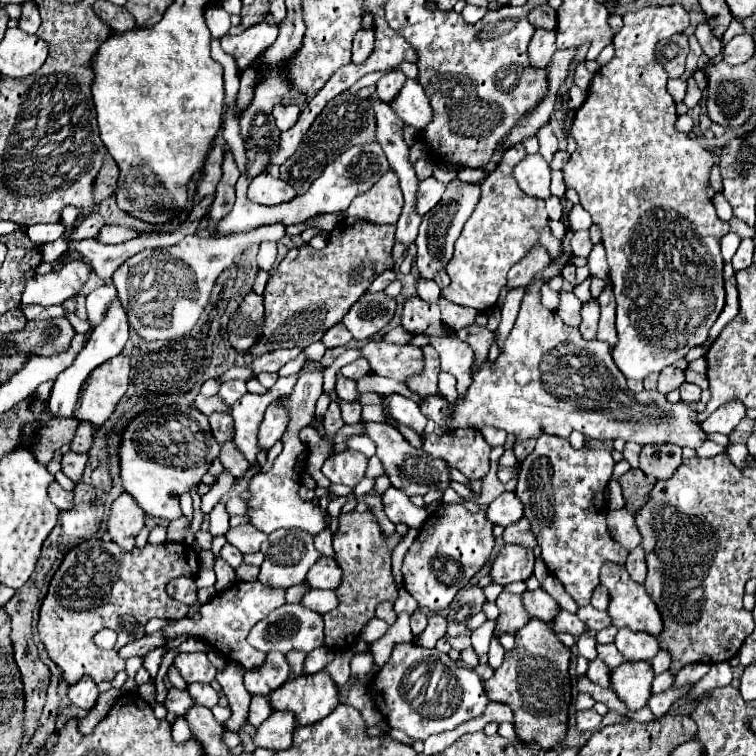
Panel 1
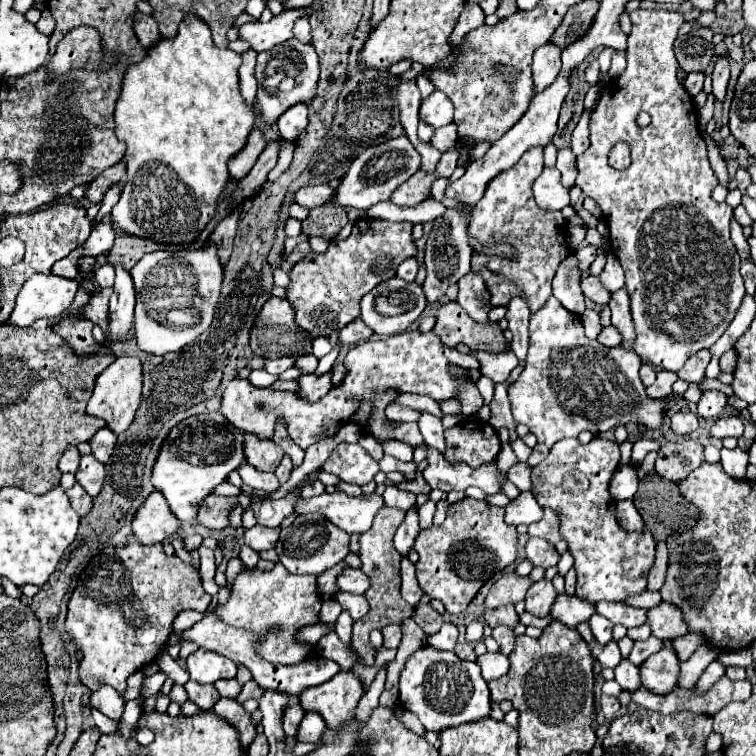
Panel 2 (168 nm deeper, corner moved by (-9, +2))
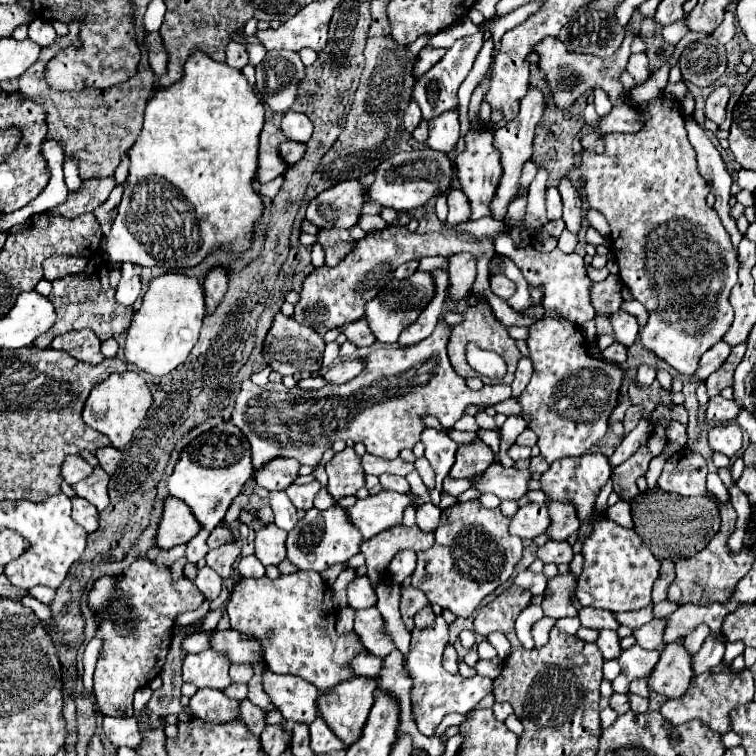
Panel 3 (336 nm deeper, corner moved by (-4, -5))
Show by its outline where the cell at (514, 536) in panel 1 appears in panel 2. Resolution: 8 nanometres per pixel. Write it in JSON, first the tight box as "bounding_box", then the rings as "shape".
{"bounding_box":[528,508,562,544],"shape":[[[544,508],[544,518],[536,524],[530,524],[528,534],[544,538],[550,544],[558,544],[562,540],[562,536],[560,536],[560,516],[556,516],[556,512],[552,512],[552,508]]]}

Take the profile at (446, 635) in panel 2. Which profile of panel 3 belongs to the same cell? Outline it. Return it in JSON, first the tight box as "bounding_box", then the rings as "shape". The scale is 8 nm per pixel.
{"bounding_box":[443,643,457,673],"shape":[[[447,643],[447,647],[445,647],[445,653],[443,653],[443,667],[447,669],[447,671],[453,671],[453,673],[457,673],[457,651],[455,651],[455,647],[451,645],[451,643]]]}

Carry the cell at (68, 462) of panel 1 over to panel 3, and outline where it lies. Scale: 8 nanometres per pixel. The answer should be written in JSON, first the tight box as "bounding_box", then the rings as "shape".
{"bounding_box":[73,467,109,511],"shape":[[[95,467],[89,477],[85,477],[83,481],[73,485],[73,491],[79,497],[87,499],[91,505],[95,505],[97,511],[103,511],[109,505],[107,483],[109,483],[109,475],[101,467]]]}

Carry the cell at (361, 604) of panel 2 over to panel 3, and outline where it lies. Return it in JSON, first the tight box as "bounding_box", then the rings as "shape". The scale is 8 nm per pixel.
{"bounding_box":[355,607,395,657],"shape":[[[377,607],[371,609],[357,609],[355,611],[355,633],[361,637],[361,643],[377,657],[387,657],[395,645],[393,641],[383,635],[383,617]]]}

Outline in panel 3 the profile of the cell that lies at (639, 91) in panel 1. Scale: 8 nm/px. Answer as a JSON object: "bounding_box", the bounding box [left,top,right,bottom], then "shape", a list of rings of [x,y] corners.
{"bounding_box":[579,93,739,375],"shape":[[[661,93],[635,105],[635,111],[643,121],[637,133],[607,133],[601,137],[605,145],[603,155],[595,151],[581,153],[579,171],[585,183],[583,197],[591,209],[597,209],[609,221],[609,243],[619,265],[619,279],[631,291],[633,299],[647,309],[647,323],[639,327],[637,333],[641,345],[675,371],[693,375],[699,355],[721,341],[731,327],[733,307],[729,295],[737,283],[739,261],[717,211],[705,203],[709,189],[707,181],[699,175],[697,153],[687,139],[681,103]]]}

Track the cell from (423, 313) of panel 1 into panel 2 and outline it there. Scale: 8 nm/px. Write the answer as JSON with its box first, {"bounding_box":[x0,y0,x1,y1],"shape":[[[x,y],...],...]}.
{"bounding_box":[434,302,510,354],"shape":[[[458,302],[442,304],[434,316],[434,332],[448,348],[458,348],[458,344],[466,344],[472,352],[490,354],[510,350],[510,342],[504,338],[504,332],[498,322],[476,322]]]}

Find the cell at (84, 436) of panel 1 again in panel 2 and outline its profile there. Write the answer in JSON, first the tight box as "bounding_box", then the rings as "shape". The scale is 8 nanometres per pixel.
{"bounding_box":[90,428,116,462],"shape":[[[102,428],[94,434],[94,438],[90,440],[90,446],[92,446],[92,454],[100,460],[100,462],[108,462],[108,458],[112,456],[112,450],[114,450],[114,444],[116,444],[116,434],[112,434],[108,428]]]}

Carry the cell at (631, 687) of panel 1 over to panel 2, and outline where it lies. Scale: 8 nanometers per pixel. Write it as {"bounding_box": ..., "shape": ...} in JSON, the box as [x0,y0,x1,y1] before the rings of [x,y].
{"bounding_box":[640,648,680,694],"shape":[[[662,648],[640,666],[640,678],[644,682],[644,688],[654,694],[672,692],[676,688],[678,676],[680,676],[680,658],[670,648]]]}

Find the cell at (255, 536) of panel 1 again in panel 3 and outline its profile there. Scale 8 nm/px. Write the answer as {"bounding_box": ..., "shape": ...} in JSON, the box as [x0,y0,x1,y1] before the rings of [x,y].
{"bounding_box":[255,525,287,567],"shape":[[[265,525],[255,535],[255,557],[267,567],[285,559],[287,533],[275,525]]]}

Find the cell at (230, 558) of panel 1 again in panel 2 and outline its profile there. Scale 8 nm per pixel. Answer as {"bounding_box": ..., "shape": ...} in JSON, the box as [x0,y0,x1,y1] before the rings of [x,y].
{"bounding_box":[240,546,260,568],"shape":[[[242,546],[242,550],[240,550],[240,560],[246,564],[246,568],[256,568],[256,564],[258,564],[260,556],[258,556],[252,548]]]}

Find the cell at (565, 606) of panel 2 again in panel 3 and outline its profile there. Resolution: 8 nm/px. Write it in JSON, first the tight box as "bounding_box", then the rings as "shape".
{"bounding_box":[577,607,619,629],"shape":[[[581,607],[577,611],[577,617],[581,621],[583,627],[591,627],[591,629],[617,629],[619,623],[615,623],[615,617],[611,611],[605,609],[595,609],[595,607]]]}

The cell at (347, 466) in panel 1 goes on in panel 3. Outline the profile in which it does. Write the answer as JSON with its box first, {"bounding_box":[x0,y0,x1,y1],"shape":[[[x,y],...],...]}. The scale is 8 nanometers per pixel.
{"bounding_box":[325,447,365,499],"shape":[[[345,447],[335,453],[335,457],[325,465],[327,469],[327,491],[337,499],[345,495],[355,495],[365,485],[365,471],[361,467],[361,457],[353,451],[353,447]]]}

